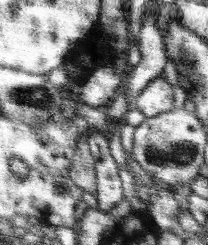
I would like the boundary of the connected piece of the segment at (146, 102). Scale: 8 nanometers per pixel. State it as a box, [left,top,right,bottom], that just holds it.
[133,76,173,118]

